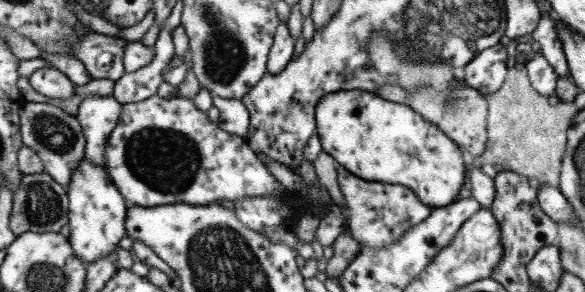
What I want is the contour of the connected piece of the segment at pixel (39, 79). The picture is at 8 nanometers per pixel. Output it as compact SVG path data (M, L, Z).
M53 67L38 69L31 75L30 82L42 95L53 99L71 99L76 93L76 87L71 79Z

